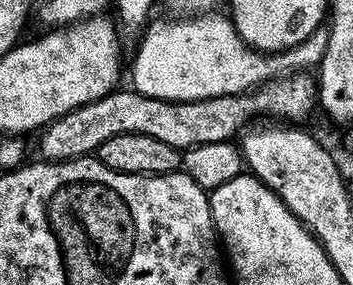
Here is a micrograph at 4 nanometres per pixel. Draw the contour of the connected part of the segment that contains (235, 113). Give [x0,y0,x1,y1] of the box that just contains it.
[38,73,318,161]

